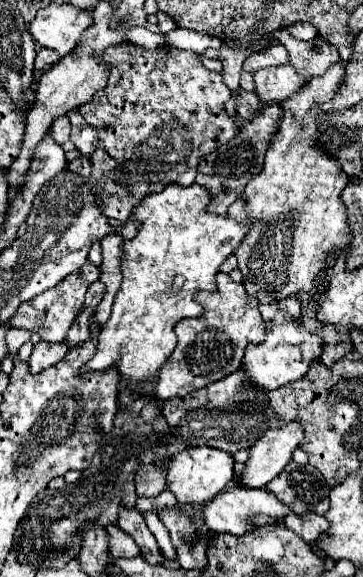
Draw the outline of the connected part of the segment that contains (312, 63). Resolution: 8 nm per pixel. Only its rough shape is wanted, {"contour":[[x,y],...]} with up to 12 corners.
{"contour":[[288,30],[274,36],[304,86],[342,60],[320,36],[308,42]]}

